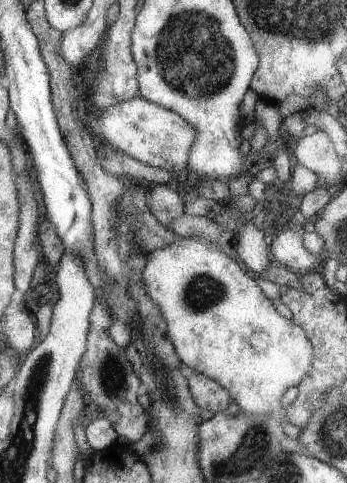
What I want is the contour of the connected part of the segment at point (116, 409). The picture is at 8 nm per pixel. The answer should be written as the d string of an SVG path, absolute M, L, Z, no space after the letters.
M101 299L96 301L97 304L93 307L90 316L91 331L88 335L88 349L78 368L79 377L83 381L88 399L101 408L105 417L113 423L117 434L125 437L129 443L135 443L149 429L147 411L139 401L144 386L141 377L137 375L137 371L134 371L134 364L109 335L109 327L115 324L109 309Z

